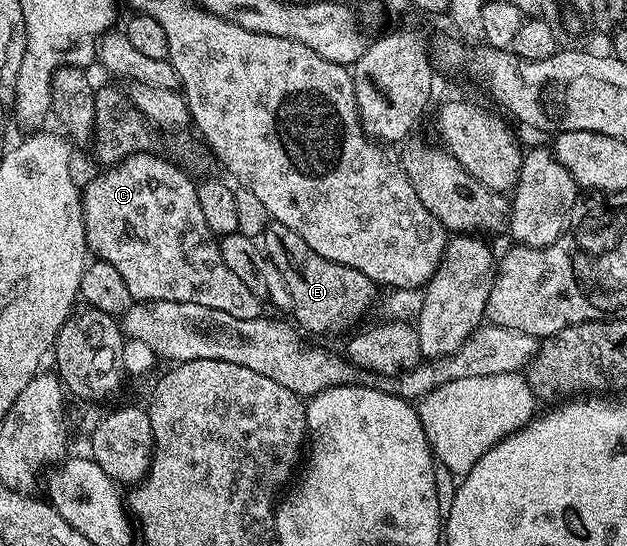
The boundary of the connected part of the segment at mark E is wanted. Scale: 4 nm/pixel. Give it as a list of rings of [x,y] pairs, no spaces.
[[[270,220],[263,234],[263,249],[272,265],[282,272],[291,293],[292,316],[297,316],[296,324],[302,330],[329,329],[336,321],[357,321],[372,307],[377,293],[379,297],[378,286],[367,279],[363,271],[323,259],[323,255],[311,251],[311,247],[307,247],[291,227],[283,227],[283,223]]]

